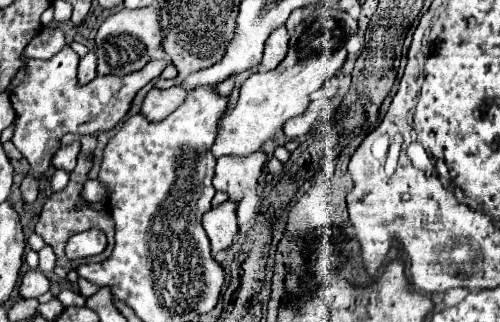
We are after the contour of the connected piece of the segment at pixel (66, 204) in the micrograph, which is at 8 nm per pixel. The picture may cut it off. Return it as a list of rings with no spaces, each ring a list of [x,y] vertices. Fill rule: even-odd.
[[[82,136],[80,142],[82,142],[82,150],[80,150],[80,156],[78,156],[78,166],[70,172],[70,182],[68,182],[68,186],[66,186],[64,190],[54,192],[54,194],[50,196],[50,200],[44,204],[44,208],[42,208],[42,212],[40,212],[40,218],[38,218],[38,222],[36,222],[36,234],[40,234],[40,236],[46,240],[46,244],[52,246],[54,252],[56,252],[56,258],[58,258],[58,260],[56,260],[54,272],[56,272],[60,278],[66,278],[66,274],[68,274],[72,268],[76,268],[80,264],[90,264],[106,260],[106,258],[112,254],[112,246],[114,246],[114,232],[116,232],[116,230],[114,230],[114,220],[112,220],[110,212],[108,212],[108,210],[94,210],[94,208],[90,208],[88,202],[82,202],[82,200],[80,200],[80,194],[82,194],[84,184],[86,184],[86,180],[88,180],[88,172],[90,172],[90,168],[92,168],[92,158],[94,158],[94,150],[96,150],[96,138],[94,138],[94,136]],[[90,228],[98,228],[98,230],[102,230],[102,232],[106,234],[106,238],[108,238],[106,250],[104,250],[102,254],[93,257],[70,260],[70,258],[66,256],[66,252],[64,252],[64,250],[66,250],[66,242],[70,240],[70,236],[74,236],[74,234],[78,234],[78,232],[84,232],[84,230],[90,230]]]

